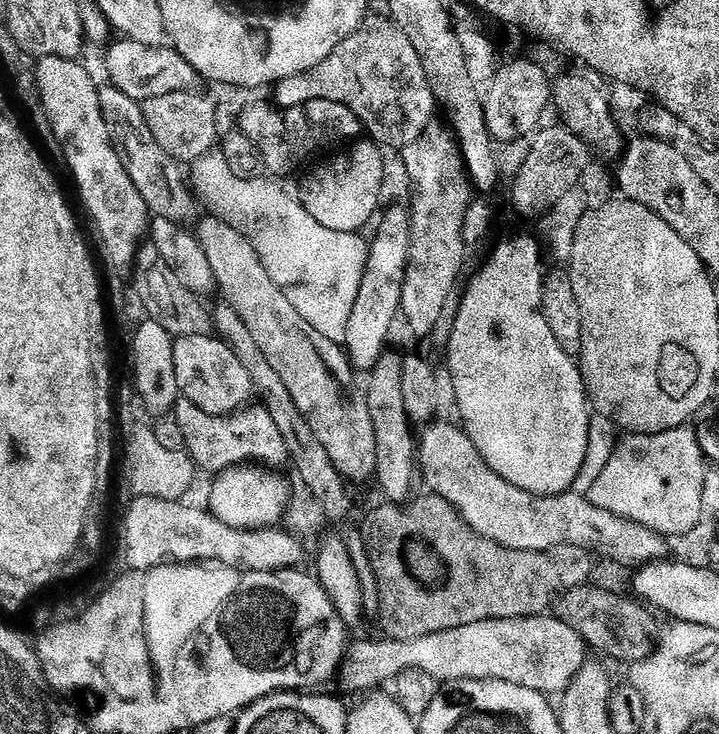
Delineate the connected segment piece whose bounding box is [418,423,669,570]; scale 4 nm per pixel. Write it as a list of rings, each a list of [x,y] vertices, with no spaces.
[[[428,424],[421,430],[420,438],[418,434],[418,476],[419,479],[420,476],[424,479],[424,484],[428,487],[425,489],[448,503],[477,535],[510,550],[541,552],[562,546],[585,548],[597,557],[605,556],[610,563],[621,564],[629,570],[645,564],[655,564],[667,557],[664,555],[668,552],[669,541],[665,537],[646,530],[646,526],[638,526],[638,522],[615,516],[606,510],[598,510],[598,506],[594,506],[583,495],[532,496],[529,492],[520,492],[517,488],[512,488],[484,466],[484,461],[474,450],[463,427],[453,424]]]

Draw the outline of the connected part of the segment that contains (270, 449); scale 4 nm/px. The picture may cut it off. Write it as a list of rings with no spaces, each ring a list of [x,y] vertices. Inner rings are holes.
[[[183,398],[175,401],[175,408],[176,428],[180,431],[181,438],[184,439],[184,444],[182,443],[183,451],[188,453],[188,457],[196,465],[197,469],[204,471],[205,468],[209,474],[215,474],[217,472],[224,472],[228,468],[248,466],[253,462],[260,466],[267,466],[272,470],[279,469],[279,464],[282,464],[282,466],[288,464],[286,442],[279,438],[271,438],[272,440],[268,440],[268,432],[270,436],[270,421],[267,415],[247,416],[247,411],[241,410],[239,412],[229,412],[227,416],[211,416]]]

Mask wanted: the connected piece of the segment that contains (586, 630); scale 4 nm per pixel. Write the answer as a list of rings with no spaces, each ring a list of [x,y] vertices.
[[[593,586],[571,588],[559,597],[559,615],[563,617],[564,624],[574,630],[589,649],[601,652],[612,660],[621,660],[624,666],[637,664],[645,660],[652,653],[654,647],[654,628],[652,632],[652,616],[643,603],[635,599],[619,600],[608,592]]]

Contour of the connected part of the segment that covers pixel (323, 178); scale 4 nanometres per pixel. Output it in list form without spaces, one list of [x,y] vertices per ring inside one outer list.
[[[360,143],[345,147],[340,150],[345,152],[322,161],[317,168],[309,167],[309,172],[300,184],[298,199],[301,206],[306,210],[306,214],[310,214],[310,218],[314,218],[314,222],[326,226],[326,230],[359,233],[364,230],[360,228],[366,227],[368,223],[369,227],[381,211],[380,195],[384,192],[385,153],[375,143]]]

